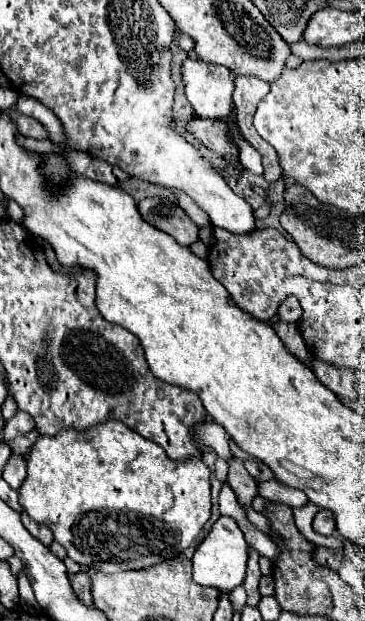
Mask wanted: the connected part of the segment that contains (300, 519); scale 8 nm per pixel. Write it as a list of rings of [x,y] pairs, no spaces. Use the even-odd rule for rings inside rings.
[[[305,504],[301,508],[293,508],[293,516],[295,516],[295,524],[299,528],[299,532],[309,538],[309,542],[313,542],[315,546],[325,546],[327,538],[325,536],[319,536],[315,534],[315,530],[311,528],[311,522],[313,522],[313,516],[319,512],[319,508],[315,504]]]

